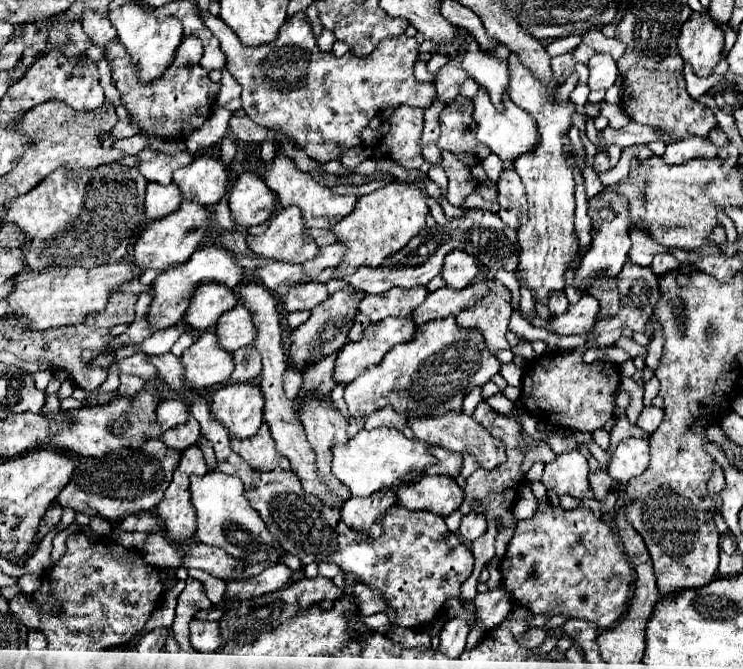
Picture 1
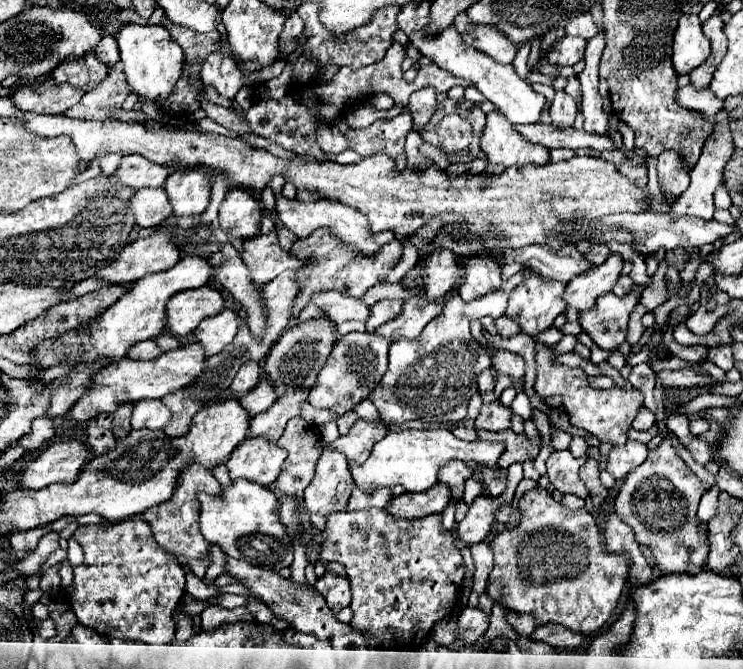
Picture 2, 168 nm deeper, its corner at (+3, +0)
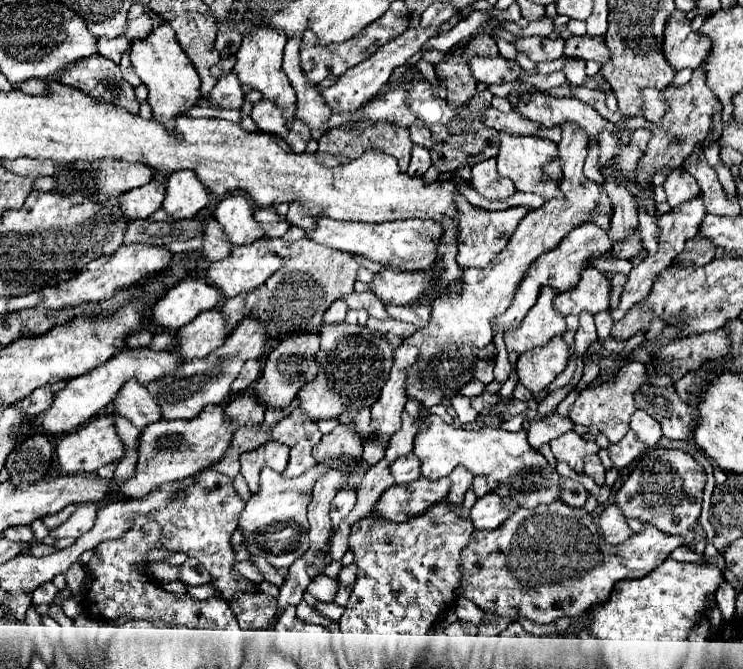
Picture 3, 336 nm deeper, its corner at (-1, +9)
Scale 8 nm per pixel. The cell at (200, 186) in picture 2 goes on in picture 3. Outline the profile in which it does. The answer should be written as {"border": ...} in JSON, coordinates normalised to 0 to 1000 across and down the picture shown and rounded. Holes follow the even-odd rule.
{"border":[[[234,256],[223,274],[221,315],[234,327],[258,327],[277,303],[280,283],[256,256]]]}

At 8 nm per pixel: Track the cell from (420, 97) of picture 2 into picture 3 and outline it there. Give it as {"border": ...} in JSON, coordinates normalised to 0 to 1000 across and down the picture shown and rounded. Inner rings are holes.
{"border":[[[528,130],[520,139],[503,145],[503,151],[498,151],[493,160],[487,160],[487,178],[517,178],[541,190],[552,190],[563,175],[552,169],[549,136],[541,130]]]}

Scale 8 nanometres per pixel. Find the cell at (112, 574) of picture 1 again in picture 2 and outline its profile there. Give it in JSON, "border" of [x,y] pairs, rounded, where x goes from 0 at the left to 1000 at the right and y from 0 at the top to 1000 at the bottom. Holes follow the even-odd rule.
{"border":[[[172,774],[159,783],[118,783],[105,786],[100,804],[113,822],[113,840],[100,849],[100,873],[86,882],[86,891],[92,891],[105,930],[151,954],[180,954],[199,963],[231,960],[237,945],[231,918],[248,888],[248,852],[234,831],[226,831],[207,810],[202,786],[191,774]]]}

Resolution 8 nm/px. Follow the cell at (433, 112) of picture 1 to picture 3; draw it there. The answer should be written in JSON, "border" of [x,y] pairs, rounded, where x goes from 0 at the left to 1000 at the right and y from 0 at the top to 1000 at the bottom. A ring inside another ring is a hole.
{"border":[[[557,217],[555,220],[555,238],[552,238],[552,250],[549,250],[549,259],[552,262],[571,262],[579,250],[579,229],[573,220],[568,217]]]}

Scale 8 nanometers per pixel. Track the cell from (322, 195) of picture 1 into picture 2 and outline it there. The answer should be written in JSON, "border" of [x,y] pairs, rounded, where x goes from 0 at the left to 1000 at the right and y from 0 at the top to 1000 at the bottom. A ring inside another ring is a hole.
{"border":[[[377,290],[377,293],[371,293],[371,317],[374,317],[374,326],[382,335],[382,341],[388,341],[401,356],[415,356],[423,344],[441,341],[441,347],[447,353],[452,353],[458,362],[463,362],[471,374],[476,374],[482,380],[493,380],[493,383],[506,380],[517,365],[522,365],[522,362],[528,362],[533,356],[530,347],[525,347],[525,344],[503,350],[495,341],[493,326],[485,320],[485,314],[476,314],[474,308],[466,308],[460,302],[444,302],[444,299],[404,302],[404,299],[388,299],[388,296],[382,296]]]}

